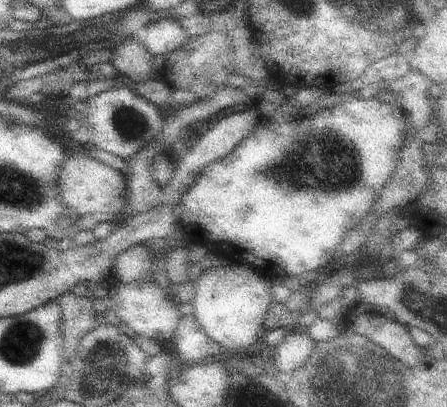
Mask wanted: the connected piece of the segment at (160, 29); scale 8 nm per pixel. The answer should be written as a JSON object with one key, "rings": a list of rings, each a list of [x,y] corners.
{"rings":[[[171,16],[161,18],[142,32],[144,44],[155,55],[169,55],[179,49],[186,41],[189,41],[190,33],[181,25],[181,22]]]}

